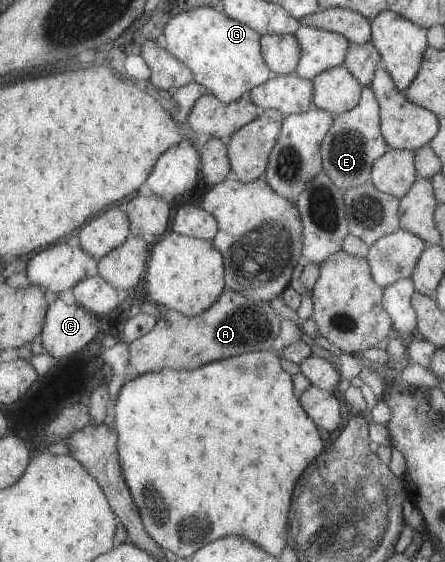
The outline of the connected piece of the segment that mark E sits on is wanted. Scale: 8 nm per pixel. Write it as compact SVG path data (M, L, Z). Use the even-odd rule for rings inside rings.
M363 86L357 105L347 112L333 116L331 126L320 143L322 171L327 173L327 176L331 179L331 183L333 183L337 189L345 191L351 187L357 187L357 185L361 185L361 183L365 183L365 181L370 181L371 165L373 165L373 161L375 161L377 157L381 157L381 155L389 149L380 133L380 118L377 101L371 89L368 86Z

